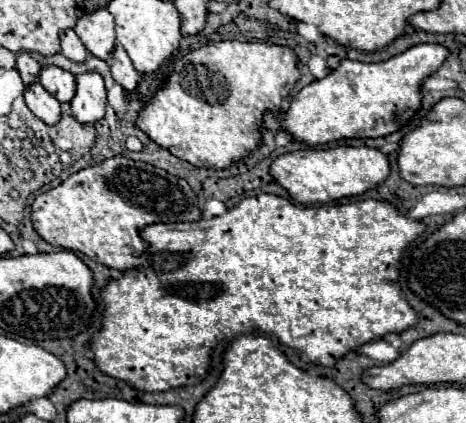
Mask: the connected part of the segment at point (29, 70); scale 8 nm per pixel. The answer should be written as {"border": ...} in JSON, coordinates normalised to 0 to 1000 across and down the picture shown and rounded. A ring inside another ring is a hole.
{"border":[[[43,125],[43,130],[39,130],[39,144],[34,144],[34,163],[39,163],[52,201],[64,206],[69,196],[82,191],[82,177],[86,177],[86,163],[90,163],[90,158],[86,158],[86,149],[73,144],[60,125]]]}

